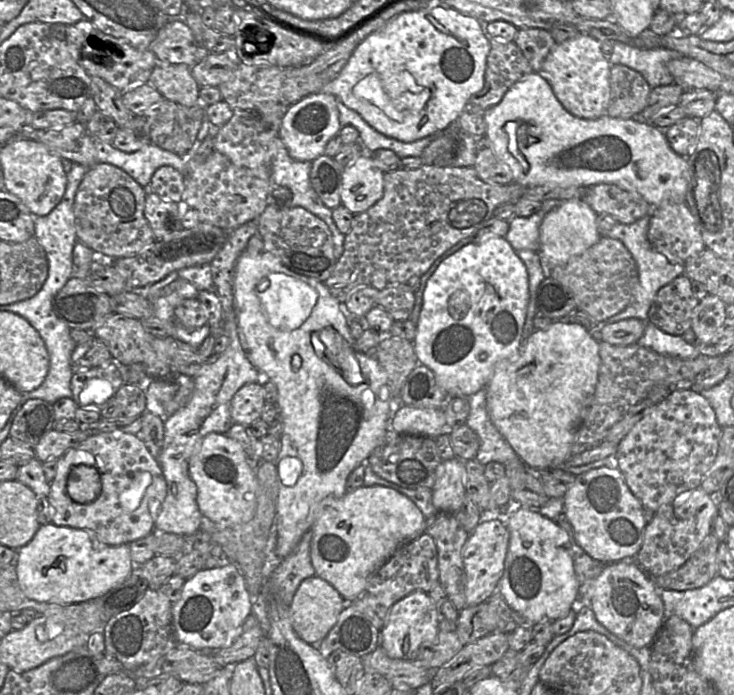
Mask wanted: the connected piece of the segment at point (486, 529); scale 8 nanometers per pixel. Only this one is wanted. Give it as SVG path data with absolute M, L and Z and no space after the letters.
M498 519L480 521L470 533L462 548L462 561L465 571L465 600L467 606L486 601L495 591L504 572L504 563L509 545L507 526Z

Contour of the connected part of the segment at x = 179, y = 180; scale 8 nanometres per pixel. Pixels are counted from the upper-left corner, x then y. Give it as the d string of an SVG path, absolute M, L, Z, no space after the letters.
M171 166L158 168L149 184L153 193L160 198L174 203L182 203L184 199L185 177Z

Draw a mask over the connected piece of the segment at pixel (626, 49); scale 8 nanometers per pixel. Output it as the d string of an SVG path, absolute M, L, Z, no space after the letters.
M615 42L608 58L611 66L621 64L638 71L653 89L674 83L674 79L667 69L667 63L671 59L681 56L682 54L676 50L642 49L626 43Z

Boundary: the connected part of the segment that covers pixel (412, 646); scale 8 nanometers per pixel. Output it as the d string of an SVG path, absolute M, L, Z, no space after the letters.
M412 592L394 603L389 610L385 625L380 630L380 646L390 658L415 659L423 643L432 642L439 631L440 611L429 594Z

